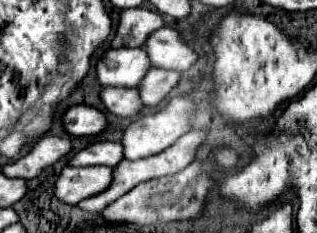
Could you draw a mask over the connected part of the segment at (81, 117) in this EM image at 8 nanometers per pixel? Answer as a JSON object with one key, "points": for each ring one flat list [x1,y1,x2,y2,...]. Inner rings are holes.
{"points":[[75,105,71,107,65,117,65,129,71,133,71,135,99,135,107,129,107,119,105,115,95,109,95,107,89,107,89,105]]}

